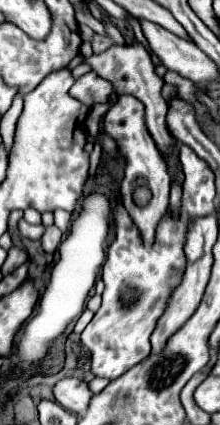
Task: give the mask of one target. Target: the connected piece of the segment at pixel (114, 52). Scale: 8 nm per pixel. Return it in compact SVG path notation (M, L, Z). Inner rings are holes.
M135 39L127 41L121 47L111 47L105 53L99 55L91 55L85 59L87 65L91 65L91 69L95 73L99 73L99 77L105 77L107 81L113 83L115 93L117 95L133 95L137 97L143 105L145 105L145 125L149 135L153 137L159 153L163 155L165 163L167 163L167 171L171 175L171 179L179 185L183 185L183 171L181 171L181 163L179 163L179 149L177 149L177 141L173 139L173 135L167 129L167 103L161 97L161 87L163 87L163 79L155 73L155 65L151 61L149 51Z

